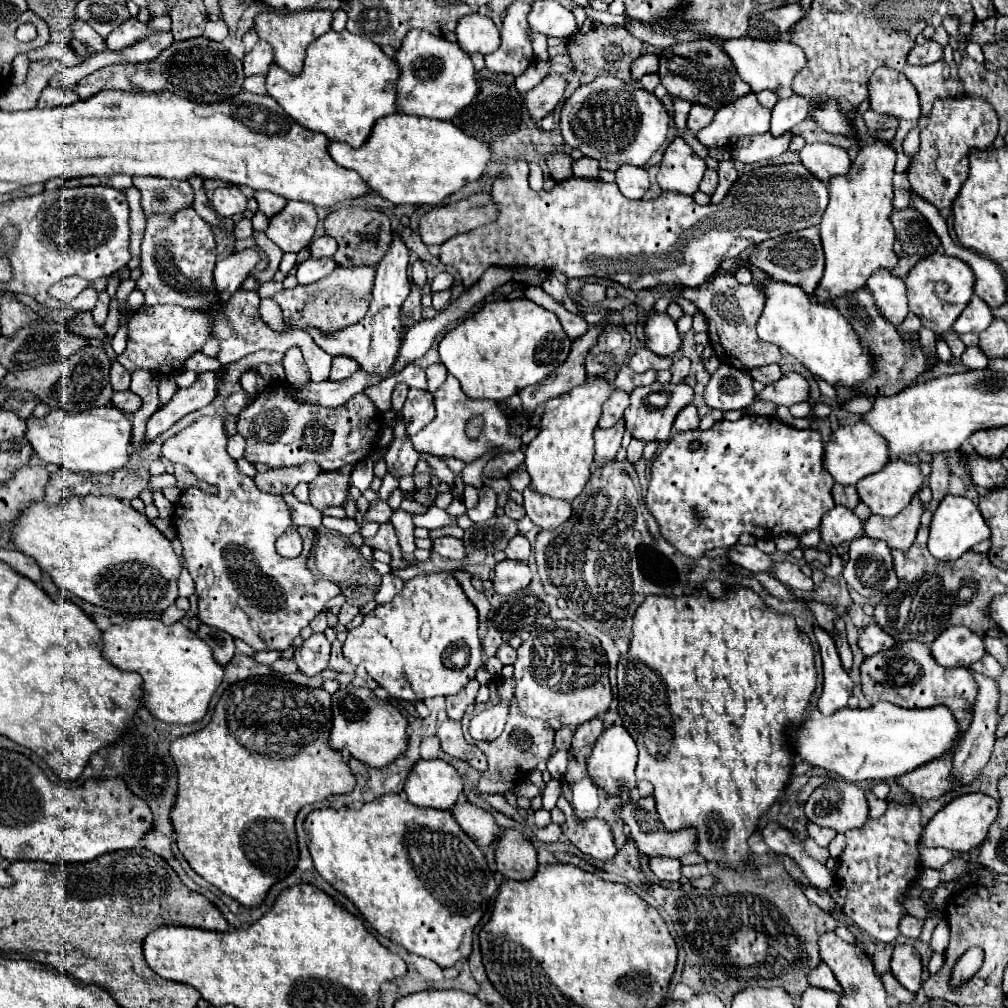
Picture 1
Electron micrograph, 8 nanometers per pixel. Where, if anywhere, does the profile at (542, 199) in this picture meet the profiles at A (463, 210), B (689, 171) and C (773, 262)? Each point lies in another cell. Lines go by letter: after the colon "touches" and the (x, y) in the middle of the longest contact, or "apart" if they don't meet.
A: touches (478, 225)
B: touches (678, 191)
C: touches (783, 234)

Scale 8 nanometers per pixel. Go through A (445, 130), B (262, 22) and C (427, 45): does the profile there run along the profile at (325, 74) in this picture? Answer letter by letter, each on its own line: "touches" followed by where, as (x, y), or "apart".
A: touches (367, 138)
B: touches (304, 57)
C: touches (396, 84)

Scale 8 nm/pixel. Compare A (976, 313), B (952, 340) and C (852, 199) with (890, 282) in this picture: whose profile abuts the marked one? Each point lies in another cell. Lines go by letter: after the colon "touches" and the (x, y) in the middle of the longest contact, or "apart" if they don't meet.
A: apart
B: apart
C: touches (873, 273)

